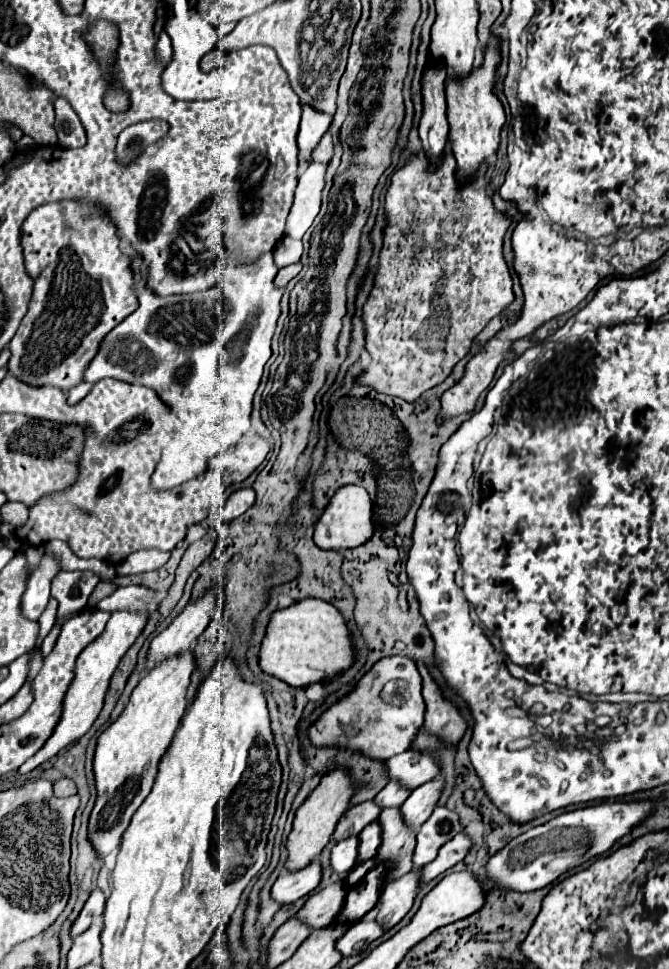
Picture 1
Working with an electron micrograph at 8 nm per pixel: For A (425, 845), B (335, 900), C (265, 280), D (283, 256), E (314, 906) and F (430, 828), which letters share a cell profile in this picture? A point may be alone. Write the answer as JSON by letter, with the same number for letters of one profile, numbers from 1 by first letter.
{"A":1,"B":2,"C":3,"D":4,"E":2,"F":1}

